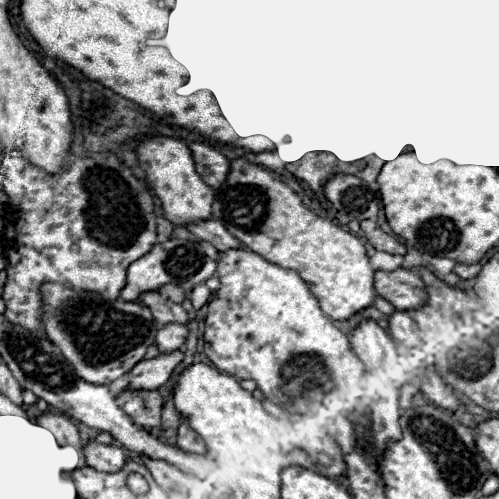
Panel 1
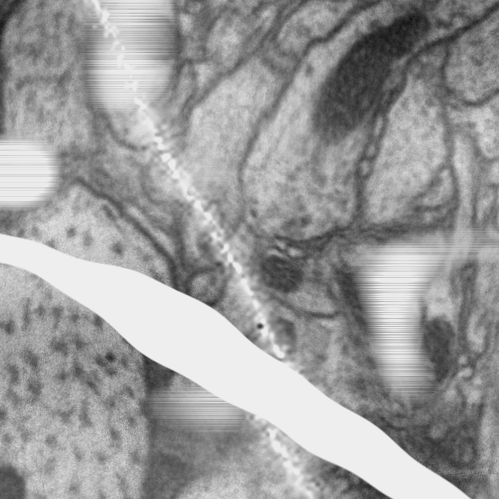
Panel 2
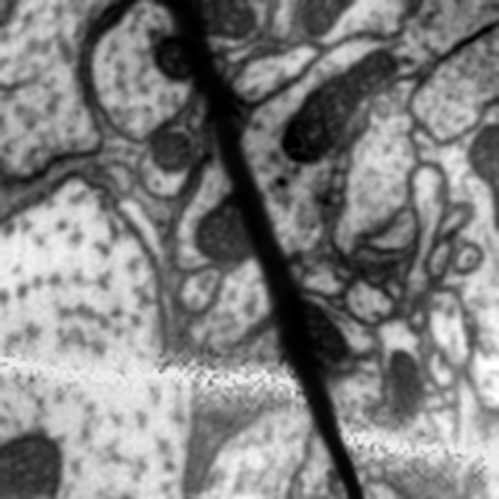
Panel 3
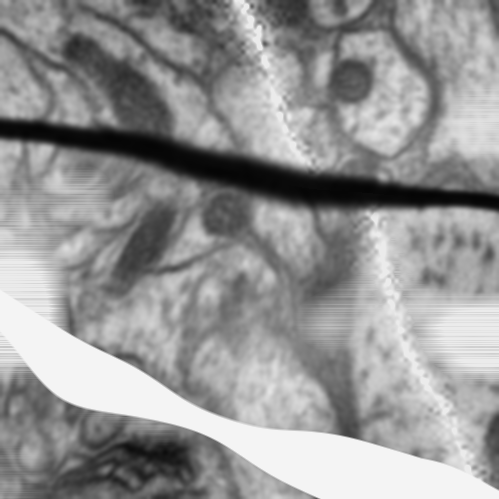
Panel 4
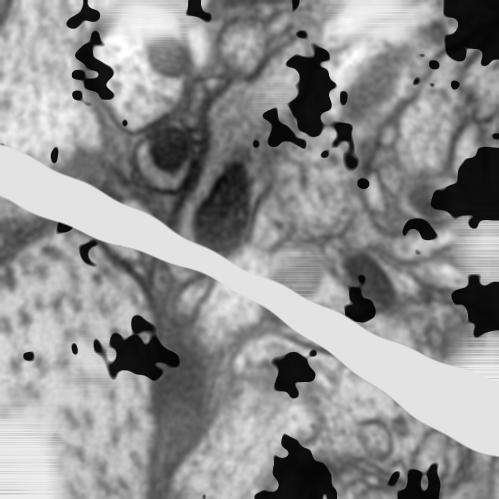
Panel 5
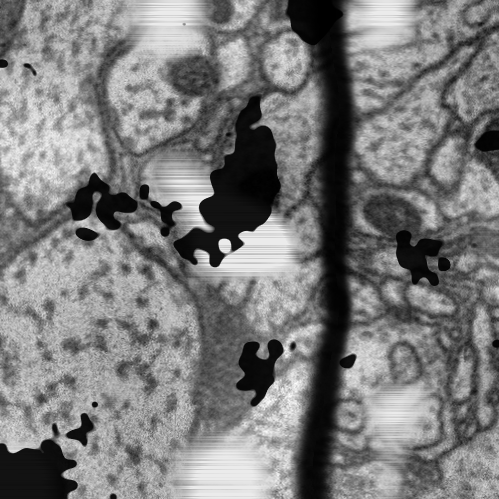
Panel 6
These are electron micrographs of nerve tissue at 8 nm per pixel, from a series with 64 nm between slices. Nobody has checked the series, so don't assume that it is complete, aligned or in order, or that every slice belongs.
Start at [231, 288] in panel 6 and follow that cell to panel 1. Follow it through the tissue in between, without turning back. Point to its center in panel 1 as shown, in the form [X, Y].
[211, 166]

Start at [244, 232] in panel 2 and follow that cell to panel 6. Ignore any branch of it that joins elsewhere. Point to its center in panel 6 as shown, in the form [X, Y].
[305, 237]

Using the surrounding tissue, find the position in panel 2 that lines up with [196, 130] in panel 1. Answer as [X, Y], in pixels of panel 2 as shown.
[145, 377]

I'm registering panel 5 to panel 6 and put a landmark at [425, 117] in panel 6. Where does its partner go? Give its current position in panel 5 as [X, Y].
[449, 98]

